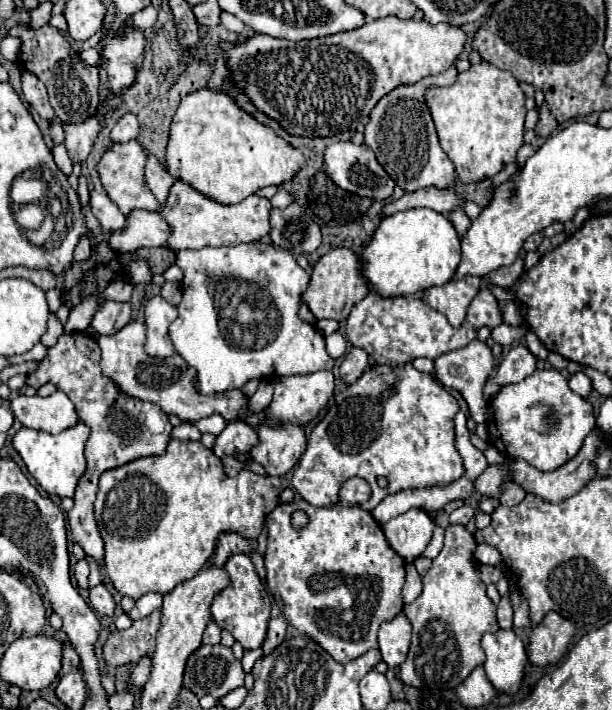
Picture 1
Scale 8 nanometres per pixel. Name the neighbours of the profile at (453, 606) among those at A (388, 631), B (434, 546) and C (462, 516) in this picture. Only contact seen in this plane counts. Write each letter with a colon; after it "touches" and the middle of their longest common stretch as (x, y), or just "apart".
A: touches (410, 639)
B: touches (442, 544)
C: touches (458, 523)

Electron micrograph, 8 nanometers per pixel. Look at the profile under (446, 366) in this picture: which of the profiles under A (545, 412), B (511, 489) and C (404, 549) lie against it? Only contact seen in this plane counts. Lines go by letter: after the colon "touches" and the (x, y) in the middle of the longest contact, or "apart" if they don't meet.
A: touches (486, 412)
B: apart
C: apart

